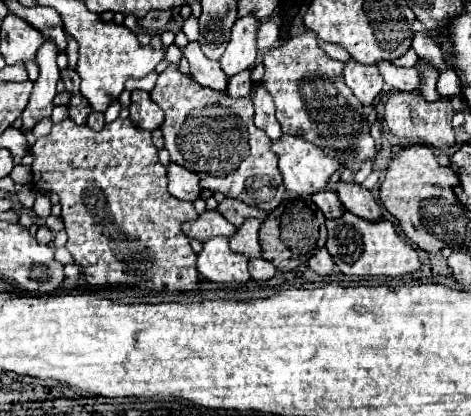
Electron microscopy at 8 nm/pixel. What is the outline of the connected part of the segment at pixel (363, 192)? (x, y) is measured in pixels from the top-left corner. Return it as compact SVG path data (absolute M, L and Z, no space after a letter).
M338 181L336 183L336 195L350 213L354 213L354 215L358 215L362 219L376 221L378 217L382 217L380 203L374 199L374 195L368 189L364 189L358 183Z

